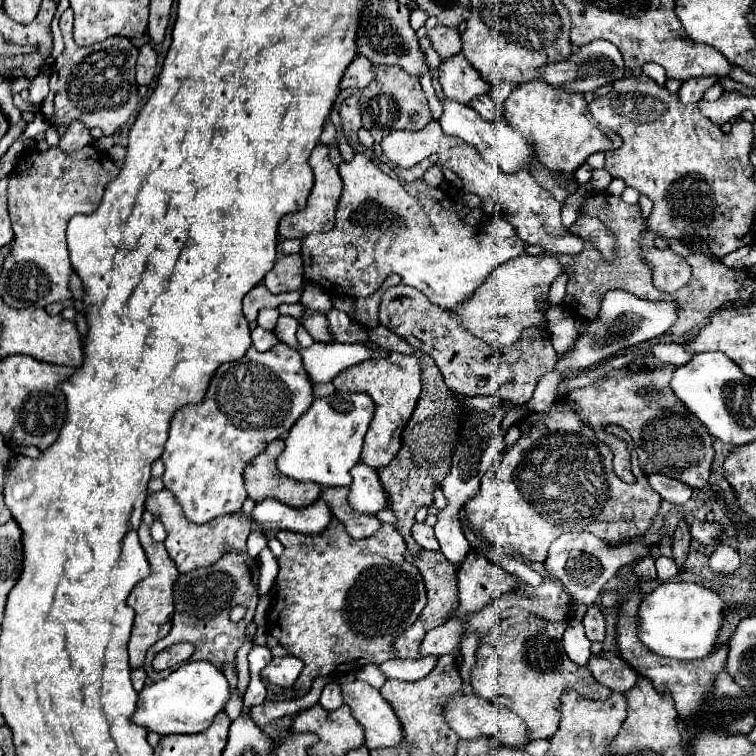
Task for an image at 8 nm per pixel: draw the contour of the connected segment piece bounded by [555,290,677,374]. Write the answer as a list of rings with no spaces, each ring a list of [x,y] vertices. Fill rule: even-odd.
[[[613,290],[609,292],[609,296],[603,298],[601,302],[601,314],[597,322],[591,322],[587,328],[585,336],[579,336],[577,344],[563,356],[557,360],[555,370],[559,372],[577,372],[577,370],[587,370],[589,366],[617,354],[623,348],[641,344],[645,340],[651,340],[663,332],[669,330],[669,324],[673,324],[677,320],[677,306],[673,306],[671,302],[645,302],[645,300],[637,300],[633,298],[633,294],[625,294],[623,290]]]

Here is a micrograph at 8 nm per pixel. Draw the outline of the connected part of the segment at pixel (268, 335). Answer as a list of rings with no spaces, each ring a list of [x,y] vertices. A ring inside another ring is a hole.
[[[259,326],[251,332],[251,338],[253,338],[253,346],[255,346],[259,352],[265,352],[265,350],[269,350],[269,346],[275,346],[275,344],[279,342],[273,332],[263,330],[263,328],[259,328]]]

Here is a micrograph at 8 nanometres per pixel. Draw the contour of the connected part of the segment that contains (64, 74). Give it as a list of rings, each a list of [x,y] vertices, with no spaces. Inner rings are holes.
[[[67,8],[61,18],[59,26],[65,40],[65,50],[57,56],[51,68],[49,80],[49,96],[45,98],[41,112],[51,118],[57,118],[61,124],[83,122],[87,130],[101,128],[105,136],[111,136],[119,126],[127,124],[131,114],[137,110],[139,94],[135,84],[135,62],[139,50],[131,44],[129,38],[111,36],[99,44],[81,48],[73,40],[73,10]]]

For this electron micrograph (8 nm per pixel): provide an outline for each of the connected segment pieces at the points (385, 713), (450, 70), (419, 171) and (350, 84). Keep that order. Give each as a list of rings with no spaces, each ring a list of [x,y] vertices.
[[[355,680],[351,684],[343,684],[341,690],[345,704],[365,730],[365,746],[369,750],[393,748],[405,742],[403,726],[393,706],[381,696],[377,688]]]
[[[463,54],[443,60],[439,82],[441,82],[445,98],[453,98],[465,106],[469,106],[477,94],[483,94],[489,90],[489,84],[465,60]]]
[[[427,158],[427,160],[419,162],[415,168],[401,168],[401,166],[395,166],[395,164],[391,164],[391,166],[395,168],[395,174],[397,174],[401,180],[405,180],[405,182],[411,182],[411,180],[417,180],[417,178],[421,178],[421,176],[425,174],[425,170],[427,170],[429,166],[433,166],[435,162],[437,162],[437,158]]]
[[[357,56],[353,64],[345,70],[341,88],[365,88],[369,82],[373,82],[373,76],[375,76],[375,64],[369,62],[369,58],[365,56]]]

